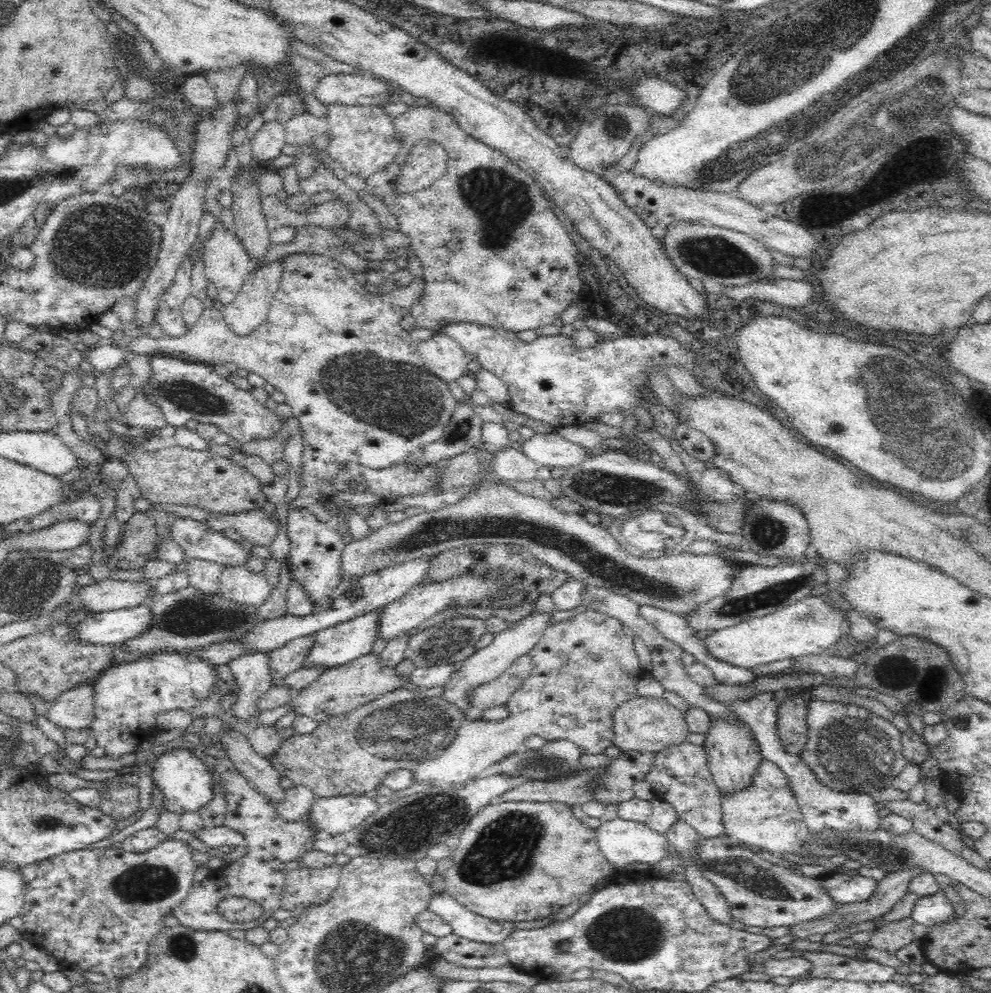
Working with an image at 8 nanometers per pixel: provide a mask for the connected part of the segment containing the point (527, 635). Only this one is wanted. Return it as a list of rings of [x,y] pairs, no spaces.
[[[556,608],[552,611],[540,611],[538,609],[534,609],[530,614],[517,620],[515,622],[511,622],[506,629],[498,632],[493,636],[493,640],[486,647],[472,653],[468,658],[464,659],[460,662],[460,666],[458,668],[458,672],[452,676],[452,680],[448,682],[445,686],[445,691],[442,694],[442,699],[446,699],[446,701],[460,707],[462,710],[466,710],[469,708],[469,702],[465,698],[465,692],[468,688],[473,687],[476,689],[477,686],[483,685],[484,682],[491,681],[492,679],[498,678],[500,674],[502,674],[515,660],[520,656],[524,656],[525,654],[529,654],[530,650],[542,640],[542,636],[544,636],[544,632],[548,630],[549,626],[552,624],[552,614],[556,611]]]

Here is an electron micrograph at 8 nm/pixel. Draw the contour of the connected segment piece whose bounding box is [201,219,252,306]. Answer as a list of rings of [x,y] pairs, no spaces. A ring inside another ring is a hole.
[[[221,219],[206,237],[203,251],[206,279],[218,293],[217,301],[226,306],[240,293],[251,272],[252,262],[235,234],[226,232]]]

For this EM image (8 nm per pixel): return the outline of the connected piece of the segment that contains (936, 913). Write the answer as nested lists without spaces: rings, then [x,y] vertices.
[[[942,894],[921,898],[913,908],[912,918],[929,928],[934,925],[946,924],[954,914],[954,905]]]

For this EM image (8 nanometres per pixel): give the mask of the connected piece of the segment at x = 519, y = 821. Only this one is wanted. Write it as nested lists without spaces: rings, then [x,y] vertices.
[[[497,800],[490,805],[483,807],[465,827],[460,834],[459,843],[453,850],[453,865],[442,875],[446,880],[446,891],[448,895],[456,899],[462,906],[472,910],[480,916],[492,918],[499,921],[518,922],[519,920],[534,920],[555,915],[560,908],[566,907],[570,902],[579,900],[582,894],[590,891],[600,881],[607,876],[613,875],[614,865],[602,854],[599,849],[597,830],[586,826],[582,820],[579,820],[572,813],[572,806],[561,804],[561,802],[534,802],[534,801],[512,801]]]

